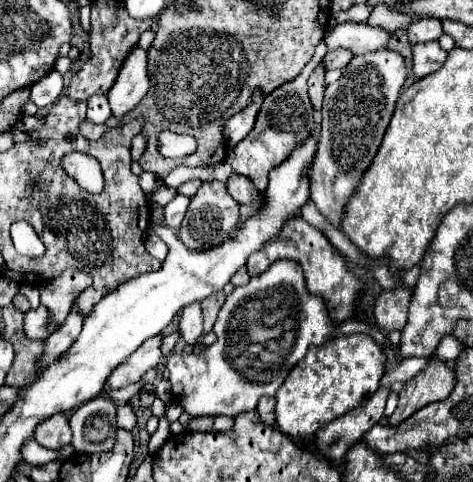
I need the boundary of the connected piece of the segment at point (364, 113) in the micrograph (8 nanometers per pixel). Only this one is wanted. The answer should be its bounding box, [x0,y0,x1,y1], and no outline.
[310,49,406,227]

